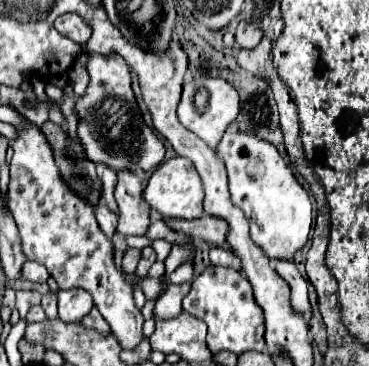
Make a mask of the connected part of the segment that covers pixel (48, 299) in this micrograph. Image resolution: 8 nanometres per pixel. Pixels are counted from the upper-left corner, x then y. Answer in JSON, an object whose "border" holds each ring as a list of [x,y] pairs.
{"border":[[[46,293],[42,297],[42,309],[46,311],[46,317],[48,319],[56,319],[58,317],[58,311],[56,311],[56,295],[54,293]]]}

